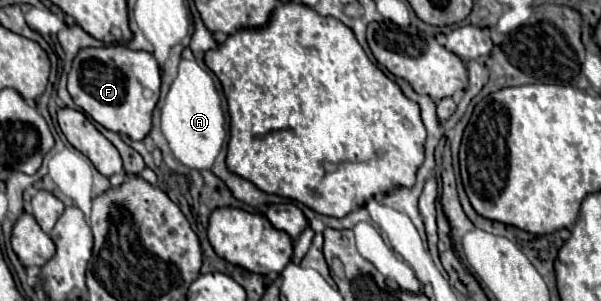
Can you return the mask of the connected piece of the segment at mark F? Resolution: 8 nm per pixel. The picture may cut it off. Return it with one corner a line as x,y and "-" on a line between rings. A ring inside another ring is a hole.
122,44
100,46
100,48
82,48
68,74
68,92
78,108
82,108
88,116
92,116
104,128
126,134
132,140
142,140
152,128
152,112
156,108
160,96
160,66
150,52
144,50
130,50

